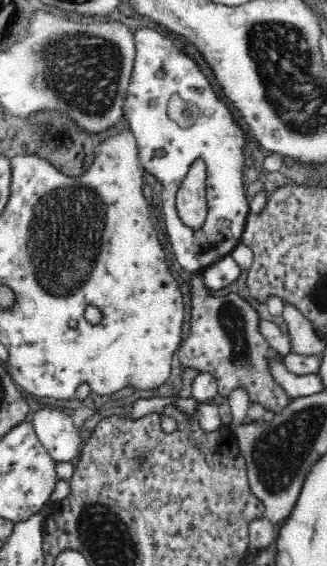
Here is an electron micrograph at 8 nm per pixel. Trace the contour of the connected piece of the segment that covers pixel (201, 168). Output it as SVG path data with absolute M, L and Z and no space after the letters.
M198 159L191 165L181 182L176 200L183 223L191 229L201 229L208 214L208 175L203 160Z

